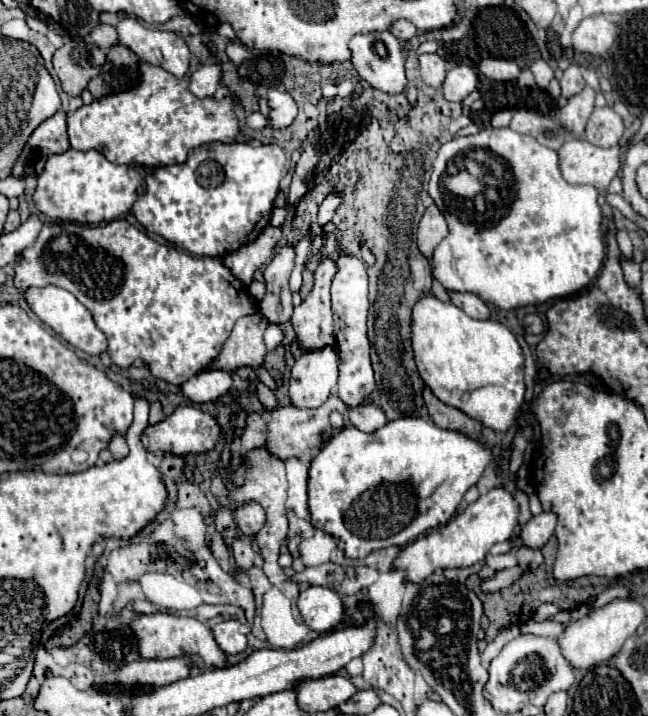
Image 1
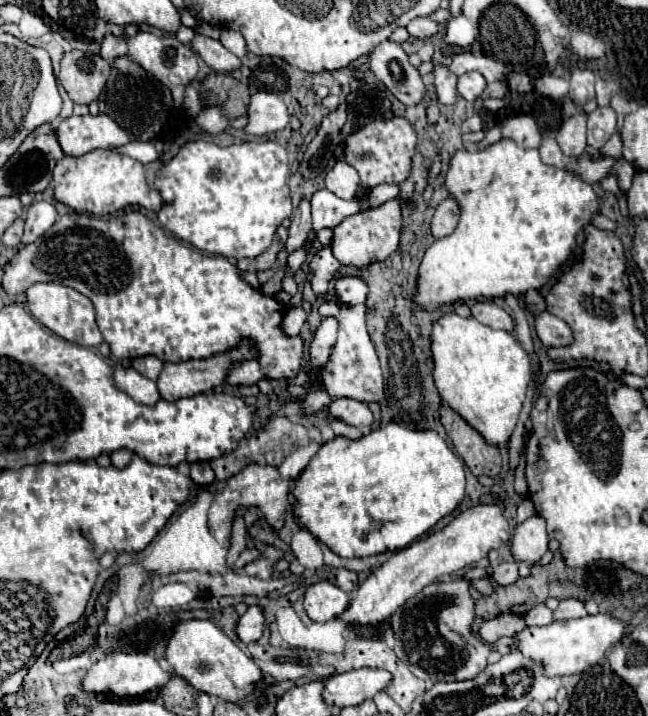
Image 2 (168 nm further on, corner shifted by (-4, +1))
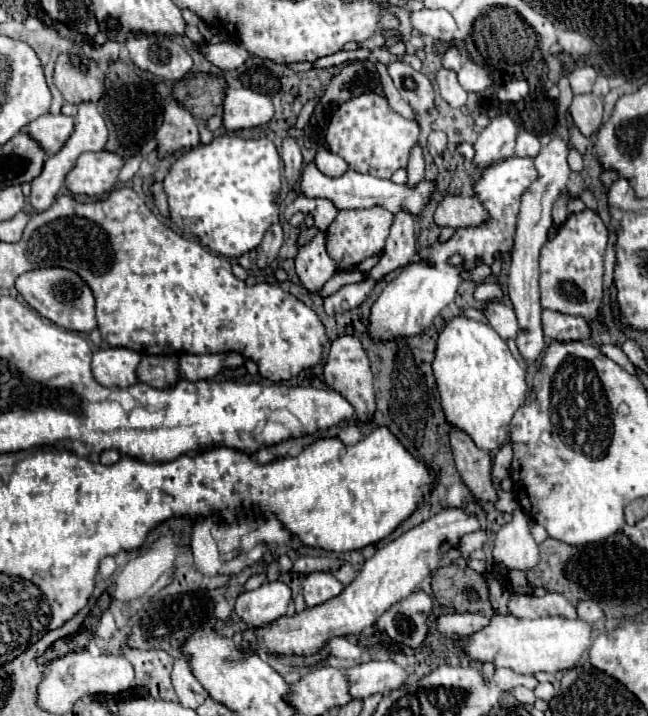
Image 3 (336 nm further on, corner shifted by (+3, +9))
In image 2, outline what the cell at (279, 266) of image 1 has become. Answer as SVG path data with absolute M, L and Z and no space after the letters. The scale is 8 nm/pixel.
M301 200L299 202L299 208L295 210L295 214L291 218L289 240L287 240L285 248L289 252L293 252L295 248L301 248L307 242L309 230L311 230L311 208L309 208L309 200Z

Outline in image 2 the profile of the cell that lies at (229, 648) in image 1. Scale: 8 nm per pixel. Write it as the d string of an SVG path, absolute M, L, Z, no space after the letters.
M249 606L237 624L237 636L243 644L257 642L265 630L265 612L261 606Z

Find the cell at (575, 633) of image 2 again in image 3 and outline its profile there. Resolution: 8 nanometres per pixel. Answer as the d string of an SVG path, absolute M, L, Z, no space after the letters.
M494 614L492 622L482 628L482 632L478 632L478 636L470 636L464 638L460 642L460 646L478 662L492 662L494 666L504 666L504 668L512 668L516 672L522 674L536 674L536 672L564 672L576 666L576 662L580 660L580 656L590 648L592 644L592 624L584 622L582 618L564 618L564 616L544 616L544 618L516 618L512 614L508 616L500 616Z

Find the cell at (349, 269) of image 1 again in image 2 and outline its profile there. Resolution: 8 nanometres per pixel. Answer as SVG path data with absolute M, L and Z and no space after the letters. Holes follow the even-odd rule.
M343 276L335 282L335 290L339 294L337 300L323 300L319 306L321 316L335 316L339 320L339 332L337 342L333 348L333 354L329 356L329 364L325 364L321 376L325 390L333 398L353 398L361 402L381 402L385 396L383 386L383 374L379 366L379 358L375 354L373 342L369 340L367 328L365 328L365 298L367 298L367 286L357 276ZM341 302L349 308L341 308Z

